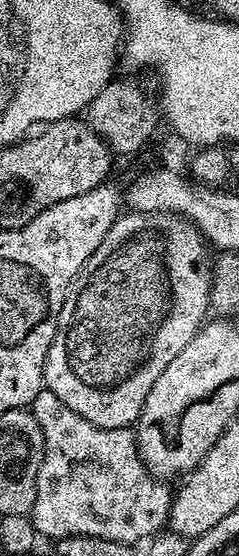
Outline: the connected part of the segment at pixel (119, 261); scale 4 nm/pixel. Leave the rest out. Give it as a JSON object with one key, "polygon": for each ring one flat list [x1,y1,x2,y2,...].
{"polygon":[[129,211,118,216,117,222,111,227,111,231,107,231,105,241,99,243,95,255,91,255,91,259,87,259,87,263,81,268,81,273,74,279,73,286,69,288,69,297,63,303,61,321,57,325,57,334,47,351,44,388,50,389,55,395,59,395,59,399,63,399,63,403,67,403,67,407,71,407,73,411,83,415,83,419,87,419,99,427,117,429,117,389,121,389,127,381,133,381,135,375,139,375,151,363,157,337,159,337,159,333,163,333,161,329,165,329,173,317,191,319,195,323,195,327,203,327,203,322,206,320,204,313,208,311,209,305,211,306,212,283,215,280,215,273,213,274,209,270,209,251,211,252,210,246,200,229,192,221,178,216,176,213,137,213]]}

